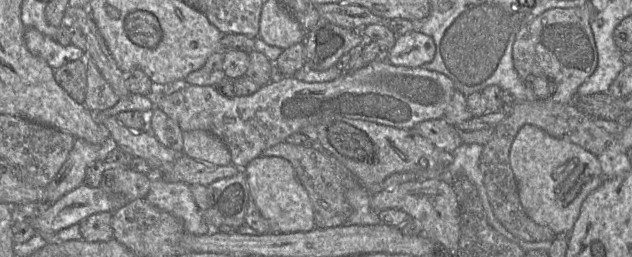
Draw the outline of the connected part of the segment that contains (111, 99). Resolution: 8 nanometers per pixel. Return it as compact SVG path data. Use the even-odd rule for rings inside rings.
M86 56L87 89L84 106L91 112L100 112L109 109L119 101L112 87L104 79L94 61Z

